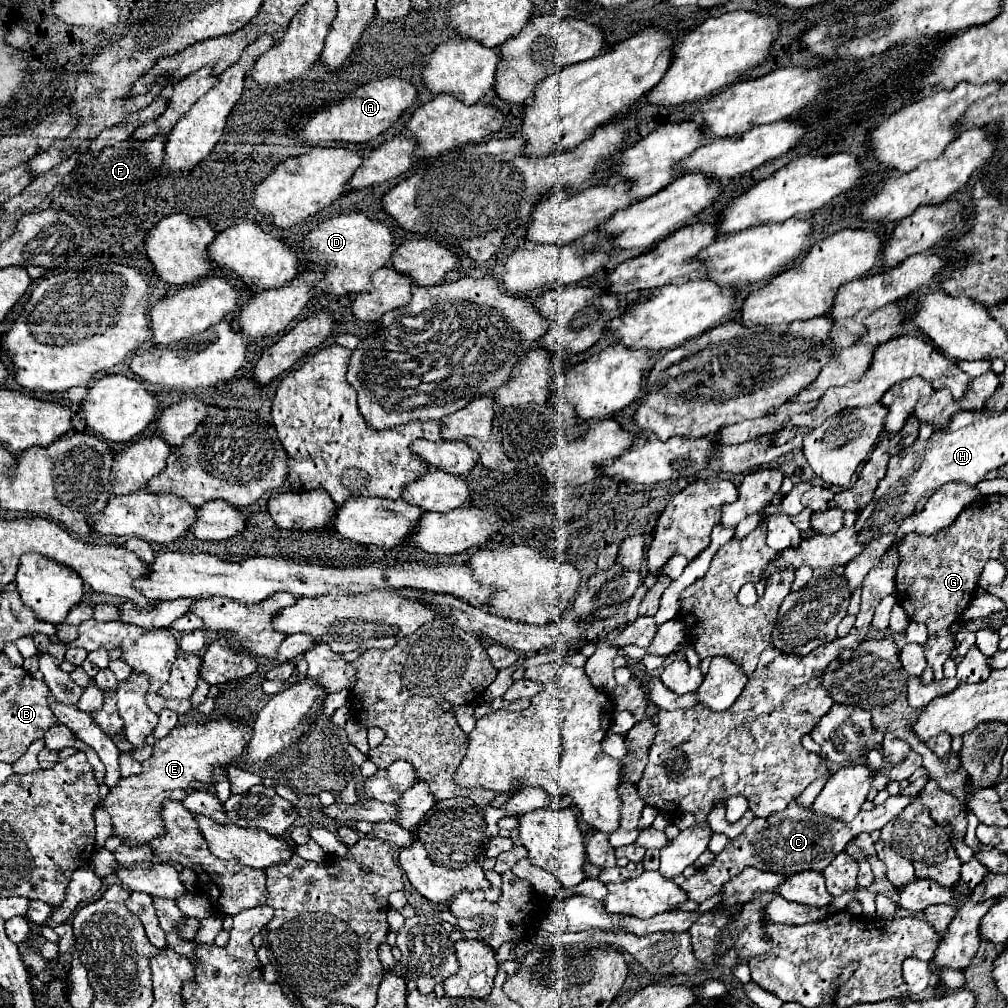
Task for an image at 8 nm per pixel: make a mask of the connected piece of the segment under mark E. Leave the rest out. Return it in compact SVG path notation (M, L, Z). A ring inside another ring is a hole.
M229 719L175 725L165 739L155 743L153 755L143 763L143 771L139 775L121 779L103 799L101 809L111 815L113 837L123 837L123 843L145 845L153 837L163 835L163 799L169 797L173 801L183 801L187 793L197 789L197 783L215 783L215 777L211 773L213 765L219 763L225 769L227 765L231 765L231 761L237 761L249 739L251 727Z

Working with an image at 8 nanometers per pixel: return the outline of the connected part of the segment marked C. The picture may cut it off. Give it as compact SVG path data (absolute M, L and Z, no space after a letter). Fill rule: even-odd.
M897 795L889 797L883 805L873 807L871 811L859 811L857 817L851 823L827 819L823 815L815 815L809 809L803 809L797 801L791 801L791 805L779 813L771 815L769 819L755 819L739 837L731 839L727 847L715 857L715 861L707 867L701 867L693 877L689 877L681 887L689 893L689 897L697 903L703 903L705 899L713 897L721 887L729 881L729 877L735 877L743 871L743 867L757 867L763 871L779 871L779 873L799 873L805 869L823 871L837 853L845 849L845 845L859 833L873 833L881 829L885 823L889 823L893 817L901 813L903 807L907 807L913 797Z

